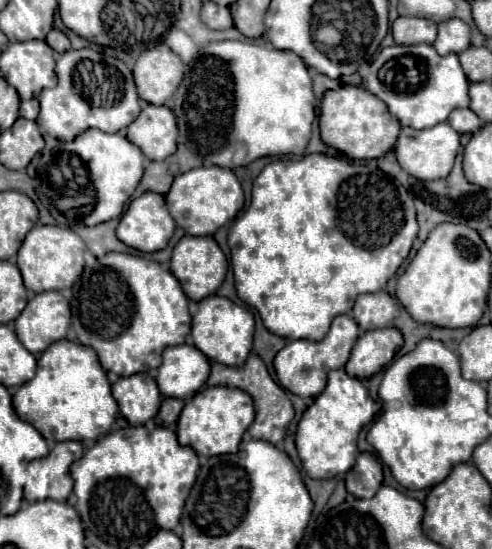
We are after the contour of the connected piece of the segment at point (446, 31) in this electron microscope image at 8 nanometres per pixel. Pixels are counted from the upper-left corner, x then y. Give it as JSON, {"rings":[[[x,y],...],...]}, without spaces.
{"rings":[[[447,19],[439,23],[439,35],[433,47],[439,55],[461,53],[469,47],[469,37],[471,37],[471,31],[467,23],[463,23],[461,19]]]}

